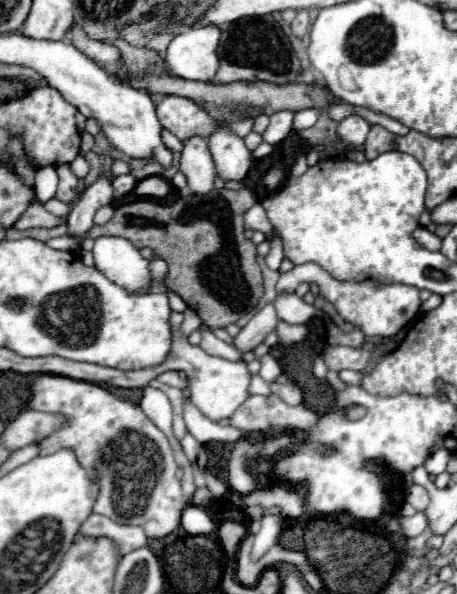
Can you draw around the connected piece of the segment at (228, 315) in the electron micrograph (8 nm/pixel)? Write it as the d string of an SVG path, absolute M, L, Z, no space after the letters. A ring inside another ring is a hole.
M213 189L205 197L181 195L173 205L133 201L117 207L109 223L95 225L85 237L121 235L133 241L135 247L153 249L169 267L165 285L175 291L205 325L227 327L247 315L263 295L255 245L243 235L243 215L255 203L257 195L251 189Z

